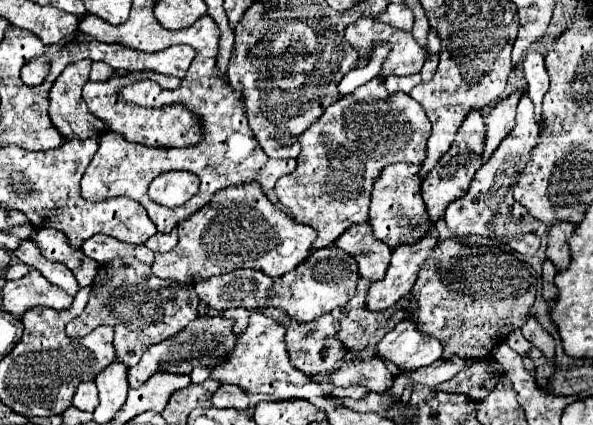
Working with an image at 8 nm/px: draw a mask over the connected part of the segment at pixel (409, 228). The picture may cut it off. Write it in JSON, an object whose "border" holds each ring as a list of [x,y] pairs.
{"border":[[[393,163],[387,165],[379,179],[373,183],[371,191],[371,205],[369,205],[369,225],[373,229],[375,239],[387,243],[395,249],[399,243],[415,243],[423,231],[433,229],[433,221],[427,219],[427,209],[421,197],[421,181],[419,179],[419,165],[411,163]]]}

